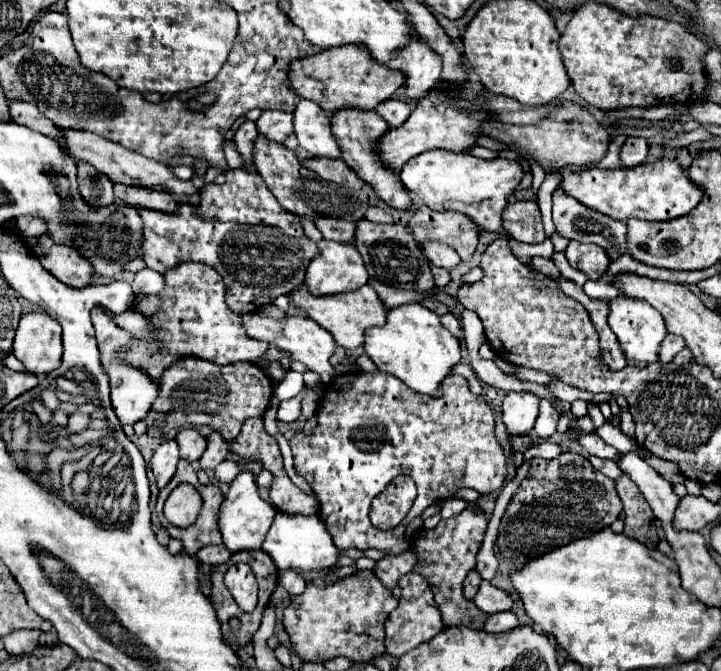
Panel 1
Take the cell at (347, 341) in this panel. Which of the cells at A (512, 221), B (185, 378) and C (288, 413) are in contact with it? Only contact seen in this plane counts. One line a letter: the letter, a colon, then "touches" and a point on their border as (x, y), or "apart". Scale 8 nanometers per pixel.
A: apart
B: apart
C: apart

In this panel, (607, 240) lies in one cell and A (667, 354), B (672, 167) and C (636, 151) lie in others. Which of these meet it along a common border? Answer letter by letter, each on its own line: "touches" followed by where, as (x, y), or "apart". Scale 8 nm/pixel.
A: apart
B: touches (589, 207)
C: apart

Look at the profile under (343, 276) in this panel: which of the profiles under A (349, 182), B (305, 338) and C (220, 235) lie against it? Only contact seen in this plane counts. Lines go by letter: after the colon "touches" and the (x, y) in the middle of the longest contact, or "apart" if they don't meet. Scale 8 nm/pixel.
A: apart
B: apart
C: touches (311, 260)

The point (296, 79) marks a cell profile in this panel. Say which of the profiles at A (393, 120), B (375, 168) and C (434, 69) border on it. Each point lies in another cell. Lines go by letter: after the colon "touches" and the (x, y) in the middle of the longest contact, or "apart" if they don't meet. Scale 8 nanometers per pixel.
A: touches (384, 100)
B: touches (352, 107)
C: touches (398, 71)

